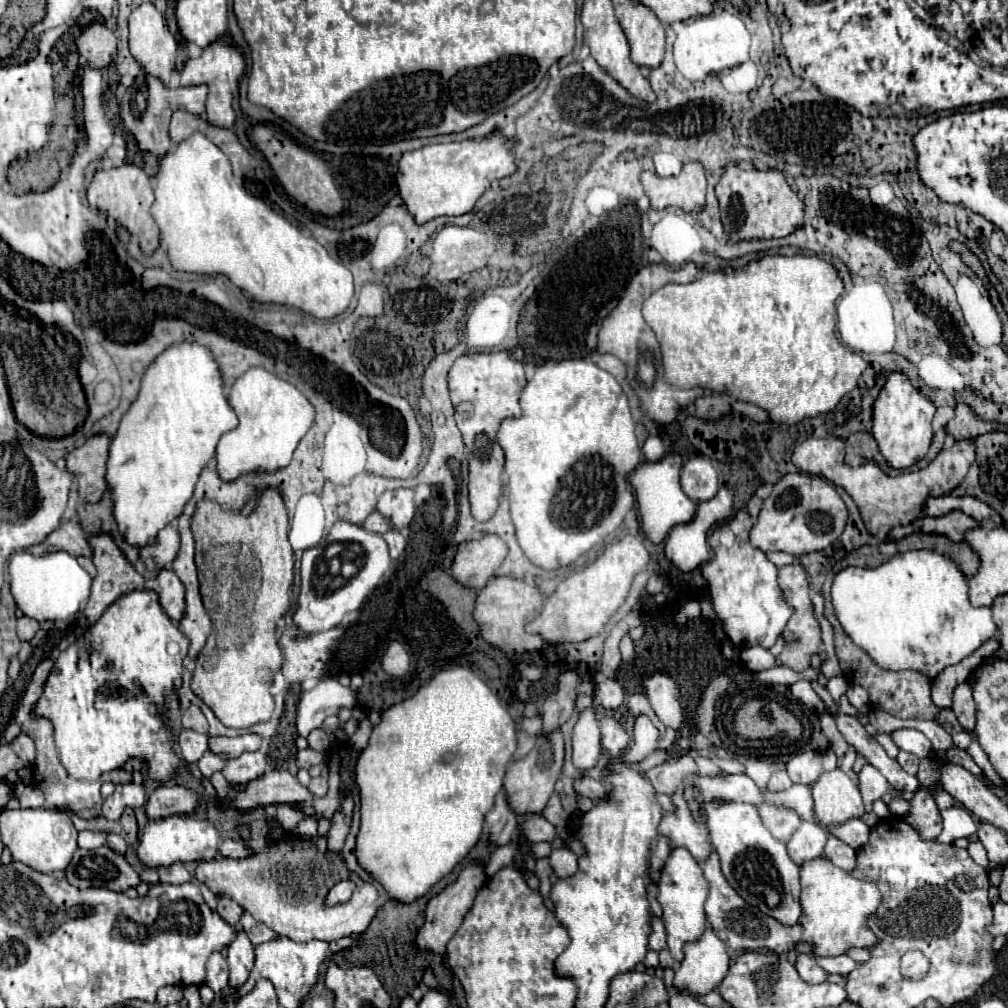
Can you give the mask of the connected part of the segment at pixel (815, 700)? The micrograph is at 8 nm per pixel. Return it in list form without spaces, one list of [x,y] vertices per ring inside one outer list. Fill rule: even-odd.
[[[799,680],[799,682],[791,684],[791,694],[818,716],[827,712],[824,702],[807,680]]]

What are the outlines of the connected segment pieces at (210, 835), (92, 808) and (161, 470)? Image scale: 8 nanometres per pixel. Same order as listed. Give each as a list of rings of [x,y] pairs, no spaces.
[[[169,816],[155,822],[149,822],[139,840],[137,858],[145,868],[171,866],[173,862],[201,862],[213,860],[217,856],[217,846],[221,838],[213,824],[207,820],[193,820],[189,816]]]
[[[45,660],[37,666],[29,686],[27,686],[27,692],[23,696],[23,702],[21,702],[21,708],[17,710],[15,714],[15,722],[21,726],[23,734],[31,736],[35,740],[35,746],[37,746],[37,760],[35,760],[35,770],[33,770],[33,782],[43,790],[45,794],[45,808],[53,810],[53,808],[71,808],[77,816],[85,818],[85,820],[93,820],[93,818],[99,818],[101,816],[101,784],[105,782],[113,782],[113,784],[127,784],[131,782],[131,774],[125,772],[125,770],[113,770],[113,772],[107,772],[103,774],[103,778],[99,778],[97,782],[81,782],[81,780],[75,780],[71,778],[61,760],[59,760],[59,752],[55,748],[55,740],[53,740],[53,726],[47,718],[33,718],[31,716],[31,708],[35,706],[35,702],[39,700],[41,692],[43,692],[43,684],[49,676],[49,670],[51,670],[51,660]]]
[[[181,340],[151,362],[137,400],[111,440],[107,460],[107,482],[115,498],[113,514],[127,542],[151,544],[159,530],[181,516],[221,434],[233,430],[237,422],[223,390],[221,368],[207,346]]]

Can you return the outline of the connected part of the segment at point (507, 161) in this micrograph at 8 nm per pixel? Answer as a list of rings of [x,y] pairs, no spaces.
[[[497,128],[481,140],[461,140],[449,144],[429,144],[419,150],[405,152],[399,160],[397,186],[407,210],[417,224],[425,224],[437,216],[461,216],[469,212],[479,196],[493,180],[515,174],[515,154],[511,140]]]

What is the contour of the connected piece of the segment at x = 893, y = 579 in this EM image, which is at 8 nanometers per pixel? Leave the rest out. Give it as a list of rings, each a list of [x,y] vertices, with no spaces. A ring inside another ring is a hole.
[[[935,550],[899,552],[877,568],[849,566],[835,576],[831,598],[843,630],[875,660],[875,664],[887,670],[913,668],[923,672],[927,678],[935,678],[939,670],[959,664],[965,656],[975,652],[983,642],[995,638],[997,634],[991,608],[971,606],[969,582],[965,574],[949,556],[943,556]]]

